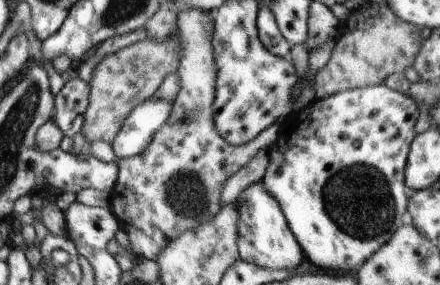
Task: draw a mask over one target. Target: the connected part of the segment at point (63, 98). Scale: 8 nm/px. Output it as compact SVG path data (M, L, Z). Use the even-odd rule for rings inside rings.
M79 77L70 80L55 96L52 121L64 137L74 138L82 129L88 98L88 82Z

